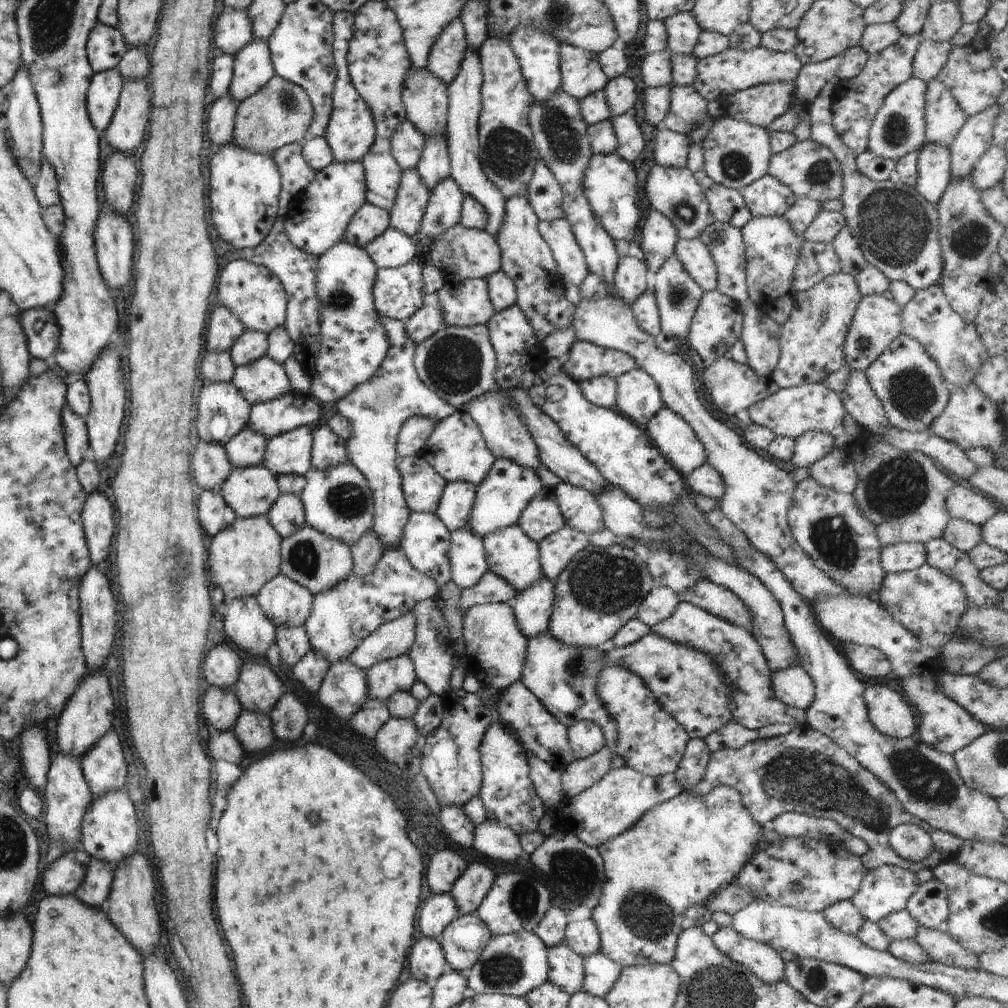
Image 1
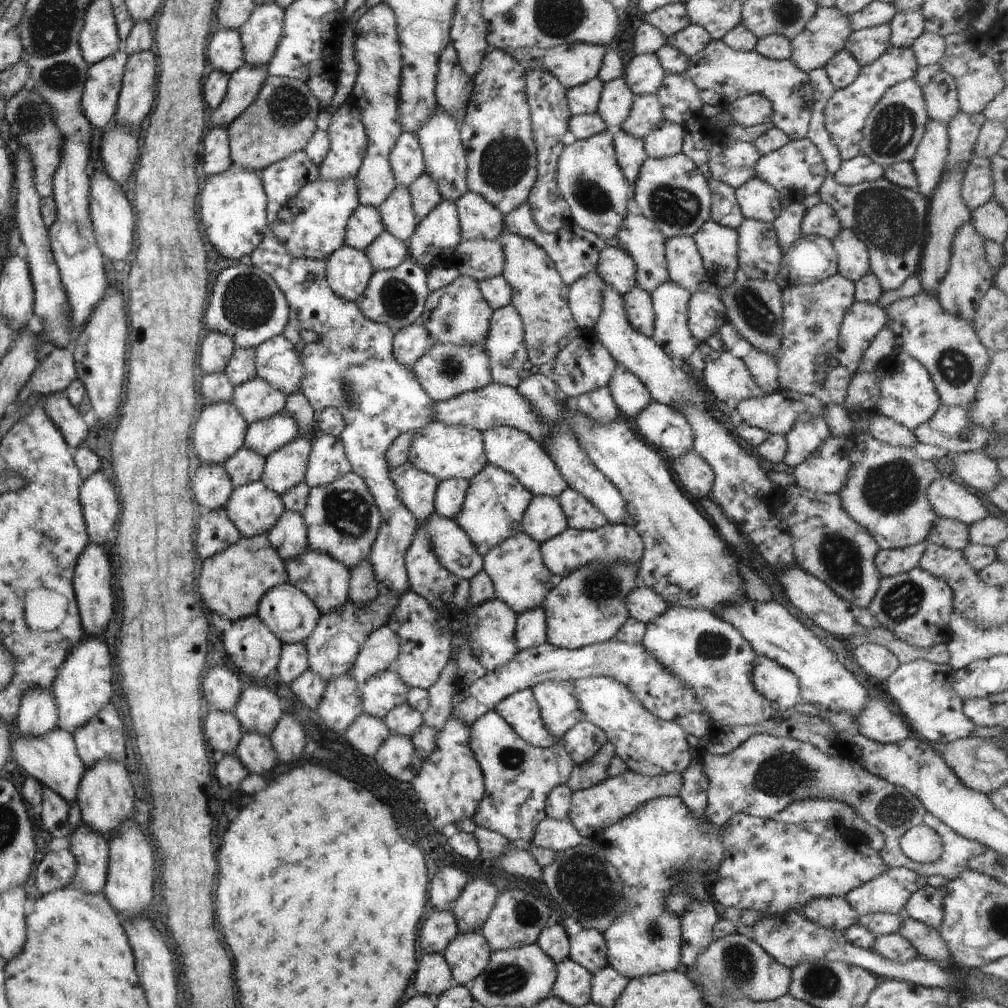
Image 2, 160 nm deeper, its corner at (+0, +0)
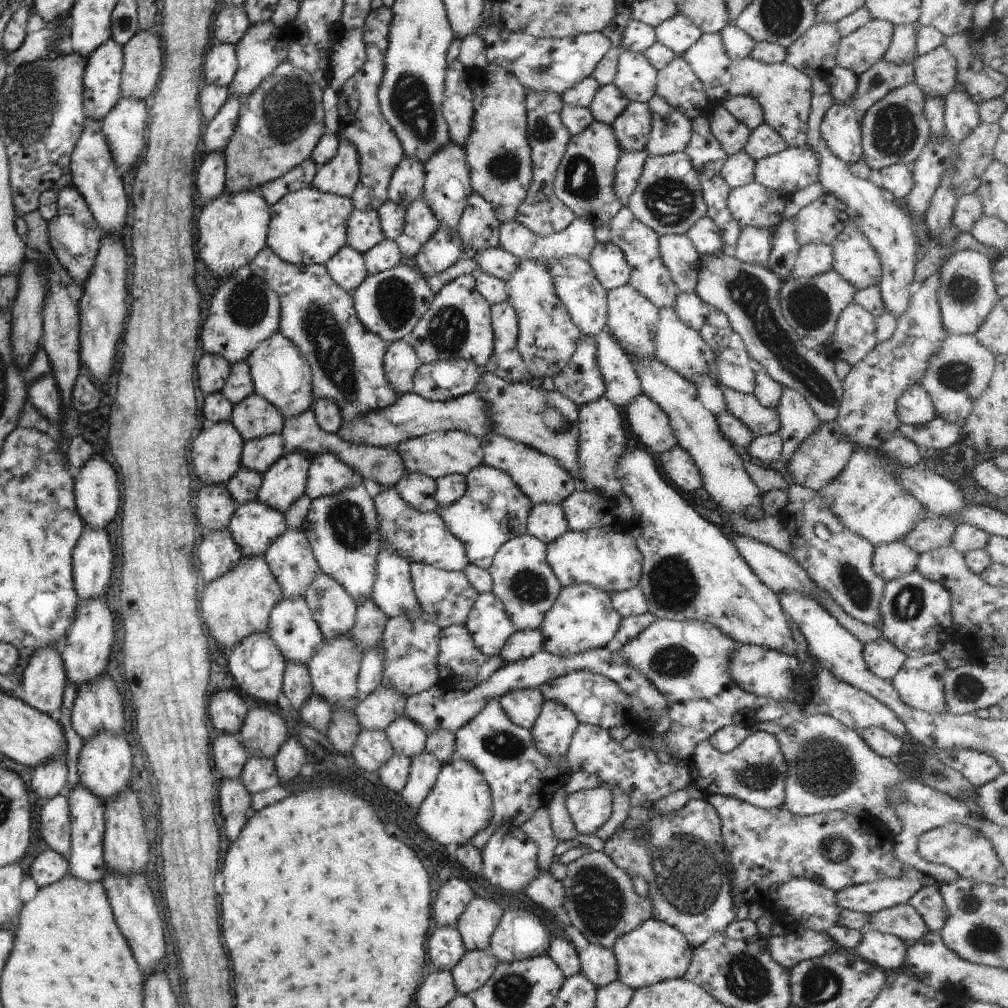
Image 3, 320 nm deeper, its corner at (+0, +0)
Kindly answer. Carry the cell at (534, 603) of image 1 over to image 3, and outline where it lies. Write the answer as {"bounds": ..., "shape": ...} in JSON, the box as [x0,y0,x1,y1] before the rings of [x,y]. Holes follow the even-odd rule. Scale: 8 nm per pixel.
{"bounds":[497,629,542,666],"shape":[[[540,629],[515,631],[500,648],[497,656],[503,666],[520,661],[542,650]]]}

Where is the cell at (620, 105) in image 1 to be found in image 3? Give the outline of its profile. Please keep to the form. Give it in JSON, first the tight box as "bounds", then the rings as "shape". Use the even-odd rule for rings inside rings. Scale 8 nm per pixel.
{"bounds":[588,84,628,125],"shape":[[[613,84],[601,85],[591,99],[588,109],[595,121],[611,125],[627,107],[628,102]]]}

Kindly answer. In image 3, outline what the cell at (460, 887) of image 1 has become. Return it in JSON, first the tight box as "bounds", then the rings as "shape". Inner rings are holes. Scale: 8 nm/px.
{"bounds":[453,896,502,951],"shape":[[[474,896],[465,906],[465,910],[459,915],[453,926],[457,929],[460,938],[467,945],[480,944],[479,950],[483,951],[488,948],[489,938],[494,928],[497,926],[502,915],[501,908],[491,899],[484,899]]]}

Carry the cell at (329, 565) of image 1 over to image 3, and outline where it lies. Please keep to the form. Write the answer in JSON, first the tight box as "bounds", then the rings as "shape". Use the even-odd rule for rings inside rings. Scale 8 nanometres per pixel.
{"bounds":[303,572,356,641],"shape":[[[319,572],[303,599],[324,641],[350,634],[356,604],[335,580]]]}

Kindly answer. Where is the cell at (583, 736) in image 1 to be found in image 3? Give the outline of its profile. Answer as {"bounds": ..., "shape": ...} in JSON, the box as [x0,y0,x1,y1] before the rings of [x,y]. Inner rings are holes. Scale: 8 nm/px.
{"bounds":[565,723,689,805],"shape":[[[578,723],[571,735],[565,760],[570,773],[595,775],[601,787],[620,790],[634,804],[652,805],[689,784],[686,766],[676,767],[649,749],[624,750],[607,729],[595,725]]]}

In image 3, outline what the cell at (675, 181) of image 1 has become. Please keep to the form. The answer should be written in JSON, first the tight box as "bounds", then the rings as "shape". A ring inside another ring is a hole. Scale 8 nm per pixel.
{"bounds":[626,152,706,235],"shape":[[[684,152],[669,155],[648,155],[641,168],[635,190],[627,198],[626,208],[643,226],[655,235],[685,235],[687,230],[703,217],[706,206],[695,168]]]}

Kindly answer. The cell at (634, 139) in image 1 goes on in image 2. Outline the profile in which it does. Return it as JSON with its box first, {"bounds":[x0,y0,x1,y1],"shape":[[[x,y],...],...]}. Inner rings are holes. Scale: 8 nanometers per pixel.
{"bounds":[609,127,646,183],"shape":[[[609,127],[611,142],[615,150],[615,161],[627,183],[632,183],[637,179],[639,168],[646,160],[643,142],[631,134],[625,134],[621,128]]]}

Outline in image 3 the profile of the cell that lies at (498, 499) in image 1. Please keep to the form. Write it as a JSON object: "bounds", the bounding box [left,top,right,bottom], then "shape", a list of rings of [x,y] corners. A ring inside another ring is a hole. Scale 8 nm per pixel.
{"bounds":[434,465,532,570],"shape":[[[479,465],[467,472],[466,491],[453,504],[437,507],[434,511],[445,528],[463,543],[468,563],[487,570],[493,555],[507,540],[526,534],[525,521],[532,507],[531,501],[511,477],[499,469]]]}

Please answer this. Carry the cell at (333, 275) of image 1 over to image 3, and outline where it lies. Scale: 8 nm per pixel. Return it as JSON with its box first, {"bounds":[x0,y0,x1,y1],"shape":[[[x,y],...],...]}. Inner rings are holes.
{"bounds":[324,244,367,292],"shape":[[[346,244],[331,256],[324,267],[331,280],[345,292],[359,286],[367,275],[362,254]]]}

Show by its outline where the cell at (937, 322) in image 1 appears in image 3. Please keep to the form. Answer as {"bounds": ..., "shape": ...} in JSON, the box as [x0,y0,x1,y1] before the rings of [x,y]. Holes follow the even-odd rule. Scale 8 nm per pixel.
{"bounds":[919,332,994,427],"shape":[[[945,332],[939,352],[929,360],[927,372],[919,380],[919,385],[925,390],[935,408],[936,416],[943,418],[945,422],[963,427],[971,412],[971,406],[983,394],[983,388],[987,388],[987,382],[993,374],[993,364],[994,356],[975,339],[973,334]]]}

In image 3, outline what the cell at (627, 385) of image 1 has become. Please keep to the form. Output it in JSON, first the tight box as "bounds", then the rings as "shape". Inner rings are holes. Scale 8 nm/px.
{"bounds":[592,329,641,408],"shape":[[[605,329],[597,332],[592,339],[595,342],[595,362],[605,386],[604,398],[615,407],[625,408],[641,394],[633,366]]]}

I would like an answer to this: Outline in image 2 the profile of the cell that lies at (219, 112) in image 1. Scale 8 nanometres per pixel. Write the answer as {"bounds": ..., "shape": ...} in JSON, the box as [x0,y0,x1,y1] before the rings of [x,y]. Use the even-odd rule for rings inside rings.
{"bounds":[201,126,231,178],"shape":[[[213,126],[205,138],[203,138],[203,152],[201,152],[201,160],[203,160],[203,176],[211,178],[217,176],[221,172],[225,172],[231,167],[228,150],[227,135],[228,126]]]}

